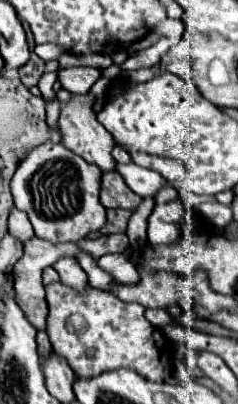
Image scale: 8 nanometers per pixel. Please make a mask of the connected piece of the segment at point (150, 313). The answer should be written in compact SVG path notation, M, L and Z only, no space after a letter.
M147 310L147 312L145 312L145 318L147 318L153 326L157 326L157 328L163 328L163 326L167 326L167 324L173 322L173 318L169 316L167 310Z

